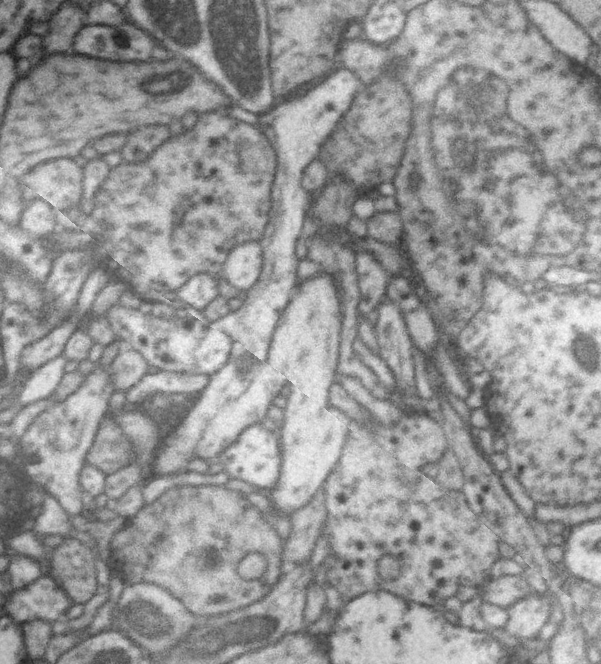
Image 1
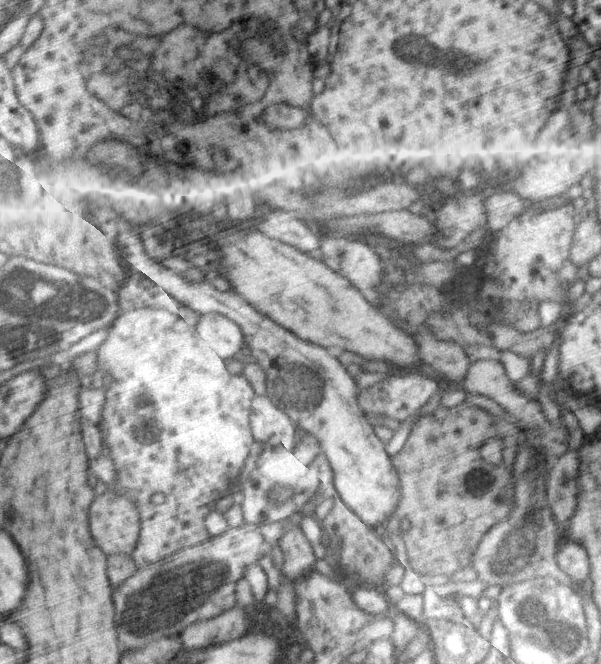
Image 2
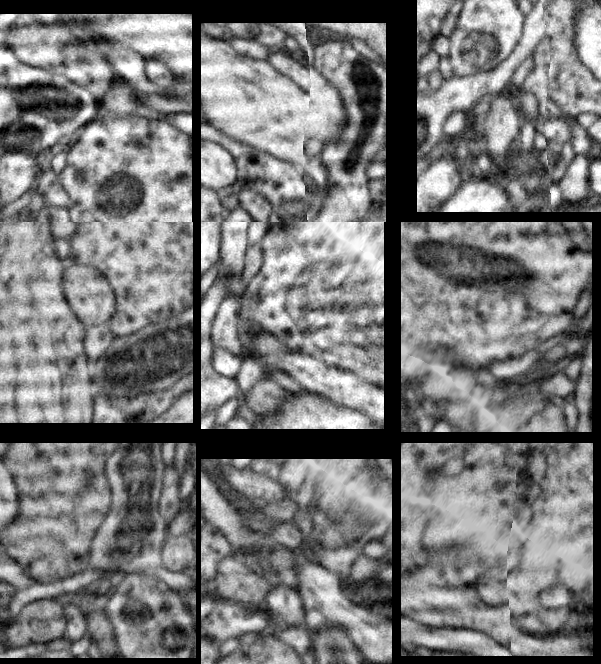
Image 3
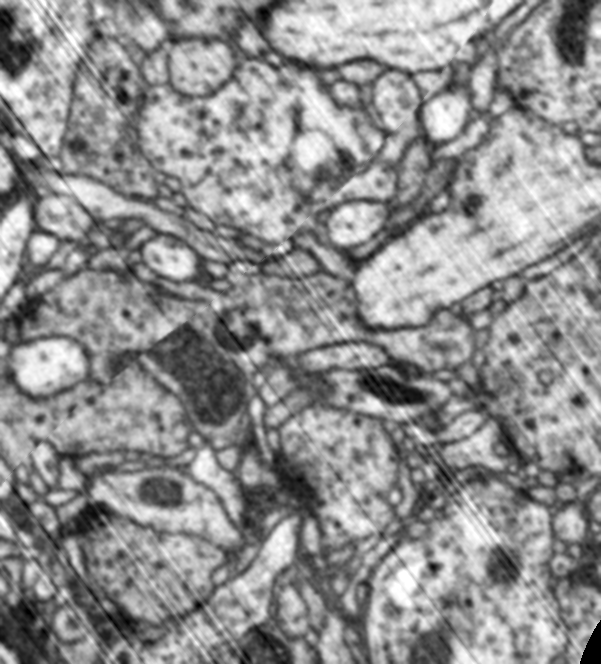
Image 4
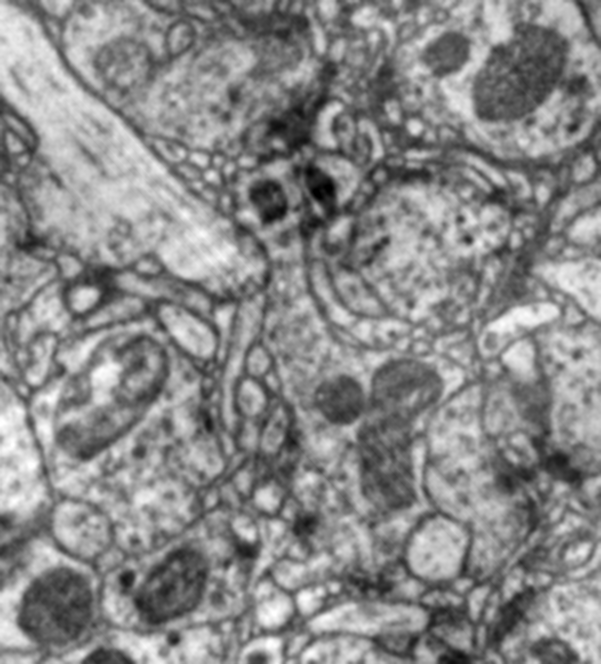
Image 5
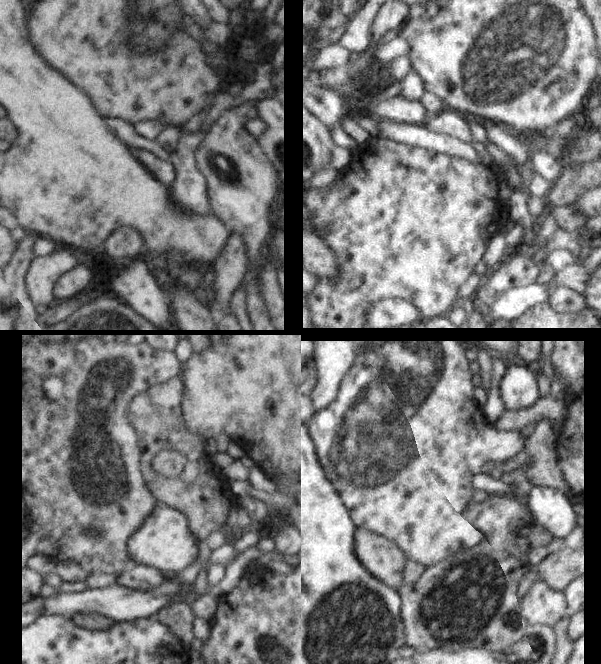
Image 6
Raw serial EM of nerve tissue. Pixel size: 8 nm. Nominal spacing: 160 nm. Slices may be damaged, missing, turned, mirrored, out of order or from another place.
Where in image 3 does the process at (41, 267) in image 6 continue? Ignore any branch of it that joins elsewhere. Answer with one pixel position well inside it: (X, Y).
(16, 173)

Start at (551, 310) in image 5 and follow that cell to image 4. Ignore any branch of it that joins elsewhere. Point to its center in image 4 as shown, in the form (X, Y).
(204, 469)

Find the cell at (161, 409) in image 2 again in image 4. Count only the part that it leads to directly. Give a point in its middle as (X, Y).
(228, 151)

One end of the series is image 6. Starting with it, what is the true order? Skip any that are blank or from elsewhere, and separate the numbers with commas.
6, 5, 4, 3, 2, 1

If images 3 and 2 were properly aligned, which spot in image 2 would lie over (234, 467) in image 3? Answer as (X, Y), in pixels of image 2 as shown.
(430, 224)

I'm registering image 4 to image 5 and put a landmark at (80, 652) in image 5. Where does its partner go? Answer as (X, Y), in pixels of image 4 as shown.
(86, 14)

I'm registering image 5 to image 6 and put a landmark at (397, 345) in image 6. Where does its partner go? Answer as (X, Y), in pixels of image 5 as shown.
(123, 352)

